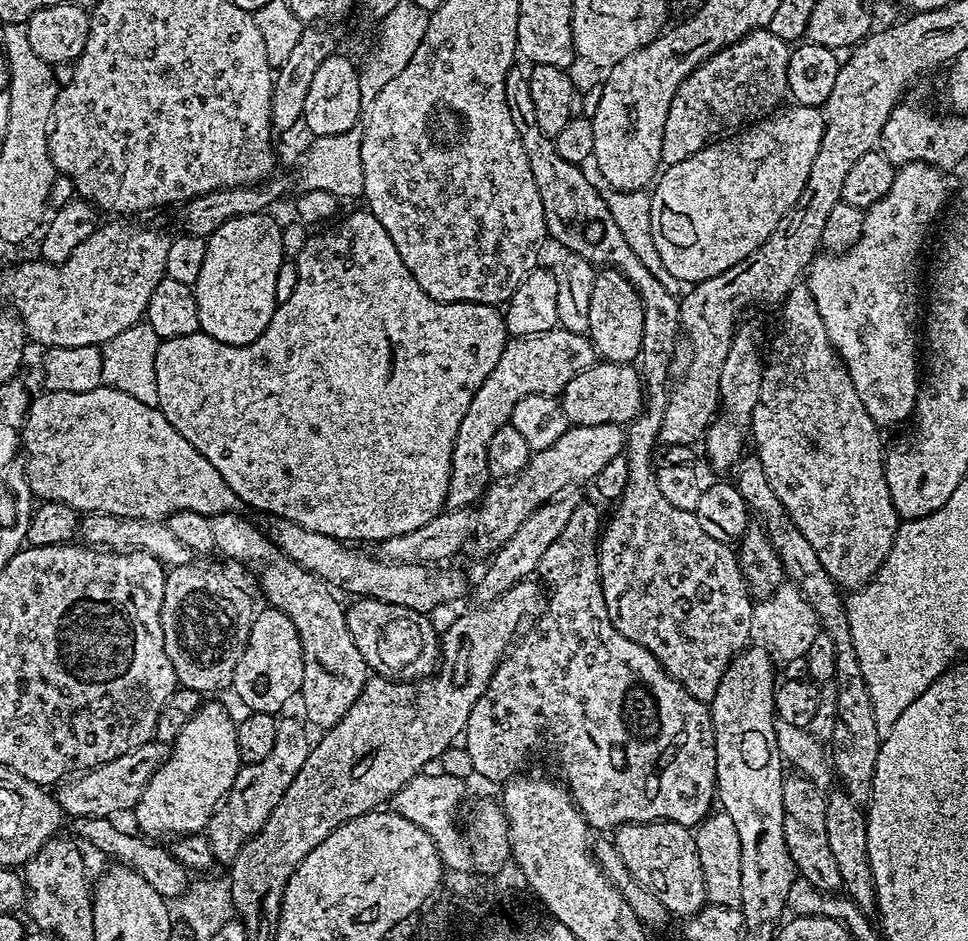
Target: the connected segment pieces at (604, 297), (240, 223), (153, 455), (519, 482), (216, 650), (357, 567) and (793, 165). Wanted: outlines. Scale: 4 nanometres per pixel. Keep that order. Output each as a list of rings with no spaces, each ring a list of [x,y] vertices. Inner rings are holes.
[[[615,267],[597,271],[594,291],[590,294],[590,322],[587,337],[601,361],[609,364],[631,365],[639,357],[643,338],[644,302],[633,281]]]
[[[255,212],[222,222],[207,242],[206,258],[202,258],[202,270],[194,286],[200,331],[223,344],[254,342],[276,312],[278,270],[286,263],[282,228],[267,214]]]
[[[101,386],[94,390],[88,390],[86,393],[64,393],[41,391],[41,396],[26,408],[26,415],[23,417],[22,425],[22,452],[26,457],[26,471],[28,473],[28,485],[32,491],[33,497],[40,502],[51,502],[54,504],[65,504],[76,509],[80,514],[99,514],[102,516],[121,516],[127,520],[155,520],[157,522],[167,521],[170,514],[178,510],[194,510],[194,514],[202,514],[206,517],[214,517],[223,512],[237,511],[238,501],[234,490],[226,486],[226,478],[166,422],[166,418],[160,409],[150,405],[138,402],[138,398],[130,398],[130,394],[122,394],[122,390],[114,390],[107,386]]]
[[[619,424],[569,426],[566,434],[562,434],[562,438],[558,438],[558,442],[554,442],[554,446],[546,446],[546,450],[531,453],[528,465],[519,474],[509,476],[507,480],[489,483],[488,491],[484,493],[478,504],[480,513],[474,516],[474,544],[476,540],[477,550],[488,552],[487,554],[495,553],[497,548],[511,538],[514,530],[518,530],[518,526],[522,526],[522,522],[526,522],[526,518],[530,518],[530,514],[534,514],[534,510],[538,510],[550,500],[557,499],[565,490],[571,489],[568,488],[571,484],[580,484],[583,480],[584,483],[592,481],[598,474],[598,470],[602,470],[602,466],[606,466],[606,462],[610,462],[610,458],[621,455],[625,448],[626,432]]]
[[[199,563],[177,564],[165,575],[161,622],[165,634],[166,654],[174,666],[177,685],[198,690],[201,694],[231,689],[234,670],[244,653],[254,615],[252,600],[231,580],[220,572],[199,568]]]
[[[273,519],[271,523],[270,538],[280,547],[282,554],[313,572],[333,589],[353,592],[353,597],[385,600],[428,614],[431,608],[447,600],[456,600],[464,592],[464,580],[456,572],[435,572],[435,567],[426,564],[393,564],[375,555],[372,557],[364,552],[355,552],[352,549],[355,547],[345,541],[335,540],[326,534],[314,534],[314,530],[306,530],[289,520]]]
[[[810,105],[791,107],[781,107],[727,138],[707,144],[690,158],[667,165],[659,173],[650,192],[650,230],[654,234],[654,246],[658,246],[658,258],[662,258],[674,278],[699,282],[730,270],[730,266],[758,250],[774,234],[784,215],[800,203],[806,178],[810,178],[810,166],[814,166],[814,154],[818,154],[822,142],[824,113]]]

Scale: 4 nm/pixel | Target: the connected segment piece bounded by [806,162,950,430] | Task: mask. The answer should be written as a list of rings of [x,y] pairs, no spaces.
[[[933,164],[899,165],[894,186],[890,186],[886,198],[866,209],[860,240],[839,254],[817,255],[806,268],[806,291],[816,303],[816,312],[826,326],[832,349],[848,371],[850,382],[854,382],[854,390],[858,398],[862,398],[866,414],[884,430],[891,424],[902,423],[907,416],[909,419],[915,413],[916,398],[920,395],[922,372],[919,367],[916,369],[916,323],[922,320],[920,251],[932,223],[939,218],[940,211],[942,216],[950,196],[944,176],[945,173]]]

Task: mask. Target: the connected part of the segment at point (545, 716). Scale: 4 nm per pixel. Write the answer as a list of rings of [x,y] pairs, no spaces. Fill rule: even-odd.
[[[577,503],[574,514],[570,514],[570,520],[566,522],[558,538],[554,538],[554,542],[550,542],[550,546],[547,547],[546,554],[542,554],[538,572],[539,575],[544,575],[543,583],[546,588],[548,583],[546,603],[539,615],[531,621],[532,628],[525,627],[519,639],[504,653],[504,658],[494,670],[482,698],[474,702],[474,710],[470,710],[468,727],[462,733],[462,744],[472,763],[472,772],[484,780],[500,780],[499,782],[507,782],[517,775],[523,769],[520,767],[536,751],[545,752],[550,759],[556,760],[557,766],[560,767],[559,779],[566,785],[568,793],[576,802],[576,807],[593,829],[615,830],[624,824],[650,824],[654,820],[669,820],[692,830],[713,811],[714,801],[717,799],[716,735],[712,729],[712,714],[705,701],[691,696],[673,676],[664,671],[660,661],[652,657],[642,646],[630,642],[630,638],[618,634],[618,630],[610,622],[600,585],[598,537],[602,532],[599,512],[601,509],[595,503],[592,504]]]

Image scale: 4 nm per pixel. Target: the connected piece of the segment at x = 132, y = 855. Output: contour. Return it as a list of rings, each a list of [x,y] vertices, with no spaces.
[[[92,816],[90,818],[73,819],[73,835],[83,843],[90,843],[100,852],[118,858],[119,863],[125,867],[134,868],[136,872],[142,874],[146,882],[157,890],[158,894],[167,900],[179,899],[190,885],[189,871],[182,866],[172,852],[167,847],[160,847],[157,843],[150,841],[147,837],[139,833],[124,832],[111,817]]]

